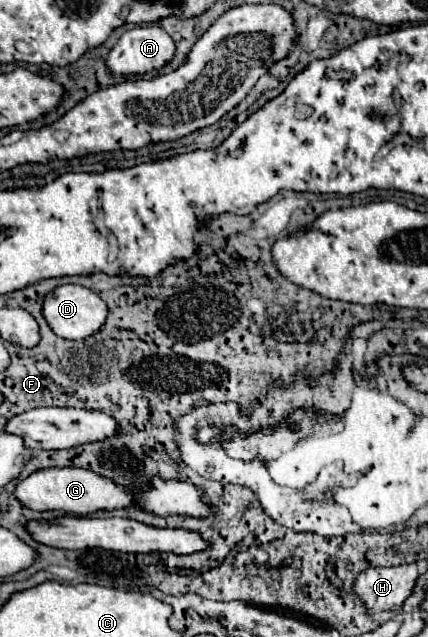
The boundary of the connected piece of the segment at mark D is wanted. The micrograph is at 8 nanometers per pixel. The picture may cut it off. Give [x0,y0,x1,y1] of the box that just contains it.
[42,285,108,341]

